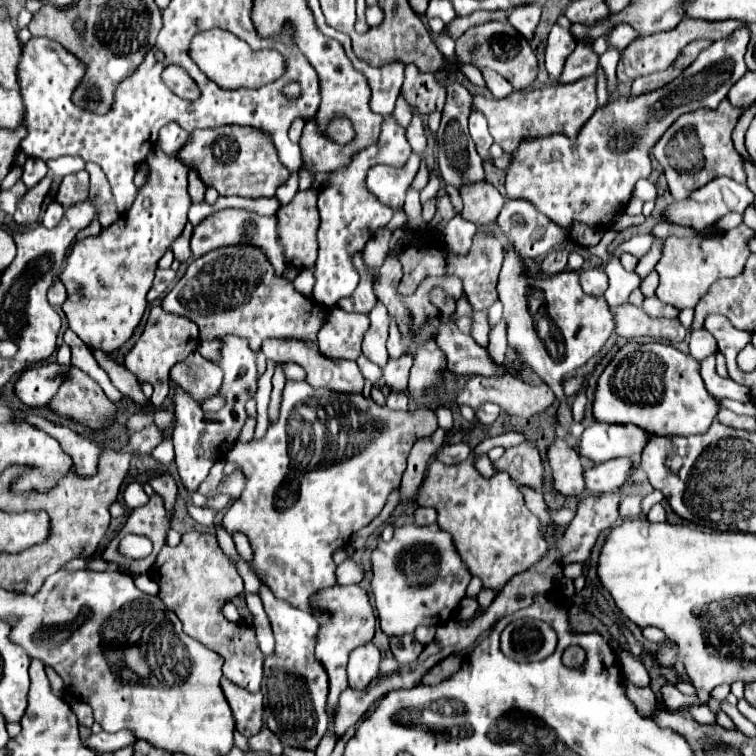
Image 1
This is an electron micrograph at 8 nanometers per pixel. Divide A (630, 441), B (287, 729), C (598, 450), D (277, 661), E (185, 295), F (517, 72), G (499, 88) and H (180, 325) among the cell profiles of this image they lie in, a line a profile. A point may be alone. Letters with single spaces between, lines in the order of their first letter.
A C
B D
E
F
G
H

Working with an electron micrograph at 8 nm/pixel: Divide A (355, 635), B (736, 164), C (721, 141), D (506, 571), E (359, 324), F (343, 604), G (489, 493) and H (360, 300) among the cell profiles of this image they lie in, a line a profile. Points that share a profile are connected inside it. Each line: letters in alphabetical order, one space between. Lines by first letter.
A F
B C
D G
E
H

